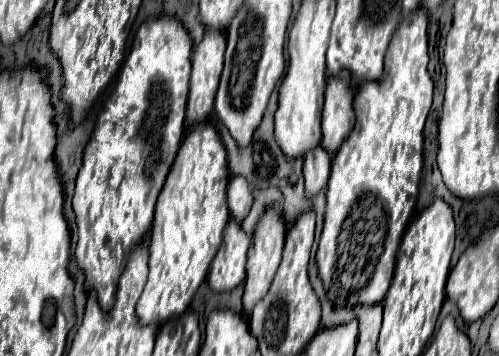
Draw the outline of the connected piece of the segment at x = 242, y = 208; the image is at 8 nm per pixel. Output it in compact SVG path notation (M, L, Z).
M234 175L228 183L228 209L236 223L242 223L242 219L248 215L252 207L252 191L244 177Z

